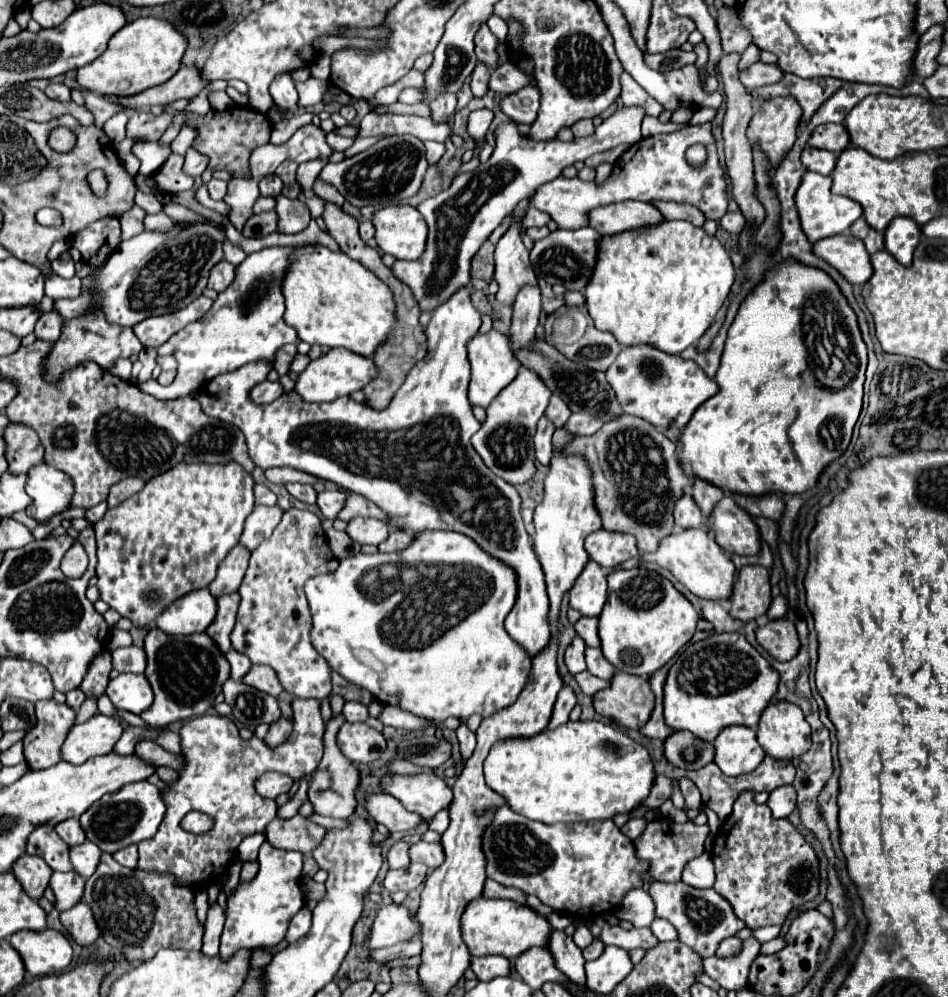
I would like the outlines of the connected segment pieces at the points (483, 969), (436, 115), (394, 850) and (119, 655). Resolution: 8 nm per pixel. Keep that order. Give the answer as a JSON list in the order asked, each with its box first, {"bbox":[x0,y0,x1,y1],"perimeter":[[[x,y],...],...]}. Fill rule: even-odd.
[{"bbox":[461,897,551,981],"perimeter":[[[479,897],[479,899],[473,899],[465,907],[465,913],[461,917],[461,933],[463,933],[463,941],[469,947],[469,953],[473,955],[473,959],[471,959],[473,973],[477,975],[479,981],[489,981],[493,977],[509,975],[511,965],[507,959],[519,957],[529,947],[549,945],[551,925],[543,915],[539,915],[533,909],[519,905],[515,901]],[[497,955],[501,955],[501,957],[497,957]]]},{"bbox":[429,95,457,123],"perimeter":[[[439,95],[429,107],[431,107],[431,119],[433,123],[449,123],[455,113],[457,97],[455,95]]]},{"bbox":[387,841,409,870],"perimeter":[[[395,841],[387,853],[387,860],[390,870],[401,869],[409,865],[409,843]]]},{"bbox":[113,647,147,673],"perimeter":[[[123,647],[123,649],[115,649],[113,653],[113,667],[119,673],[143,673],[145,665],[147,665],[147,657],[143,647]]]}]

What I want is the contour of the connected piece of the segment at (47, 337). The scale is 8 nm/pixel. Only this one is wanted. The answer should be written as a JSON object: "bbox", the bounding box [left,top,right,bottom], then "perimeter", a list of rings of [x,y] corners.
{"bbox":[35,311,63,341],"perimeter":[[[55,311],[43,313],[41,319],[37,319],[35,323],[35,337],[39,341],[57,341],[61,335],[61,327],[63,327],[63,317],[59,317]]]}

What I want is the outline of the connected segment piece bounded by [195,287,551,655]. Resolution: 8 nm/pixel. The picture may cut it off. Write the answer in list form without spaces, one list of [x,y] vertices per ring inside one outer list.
[[[463,287],[433,313],[427,327],[427,355],[409,371],[405,383],[399,387],[399,391],[393,395],[393,401],[385,409],[361,405],[351,397],[341,397],[333,403],[307,403],[299,397],[297,391],[285,393],[275,403],[255,405],[249,399],[249,391],[257,383],[266,380],[272,369],[271,363],[266,360],[251,362],[235,373],[219,375],[219,381],[215,379],[207,387],[197,391],[195,399],[201,403],[207,415],[229,421],[245,433],[249,457],[261,469],[293,467],[305,471],[323,481],[335,483],[343,491],[357,493],[373,501],[387,513],[389,525],[393,529],[407,531],[413,537],[421,535],[427,529],[457,531],[469,535],[491,557],[511,565],[517,575],[517,601],[505,619],[505,629],[525,651],[529,651],[529,655],[537,655],[549,643],[551,635],[547,625],[549,599],[539,559],[535,559],[531,537],[525,531],[521,519],[521,495],[513,485],[491,473],[469,443],[471,435],[479,431],[481,423],[471,413],[471,403],[467,399],[469,359],[465,345],[469,337],[479,331],[479,327],[481,313],[471,305],[469,289]]]

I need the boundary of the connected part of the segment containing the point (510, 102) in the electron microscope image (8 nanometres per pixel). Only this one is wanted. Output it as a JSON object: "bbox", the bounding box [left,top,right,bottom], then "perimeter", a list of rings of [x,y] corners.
{"bbox":[499,81,539,125],"perimeter":[[[531,81],[527,87],[503,97],[499,101],[501,111],[509,115],[517,123],[531,125],[537,119],[539,111],[539,87],[535,81]]]}

